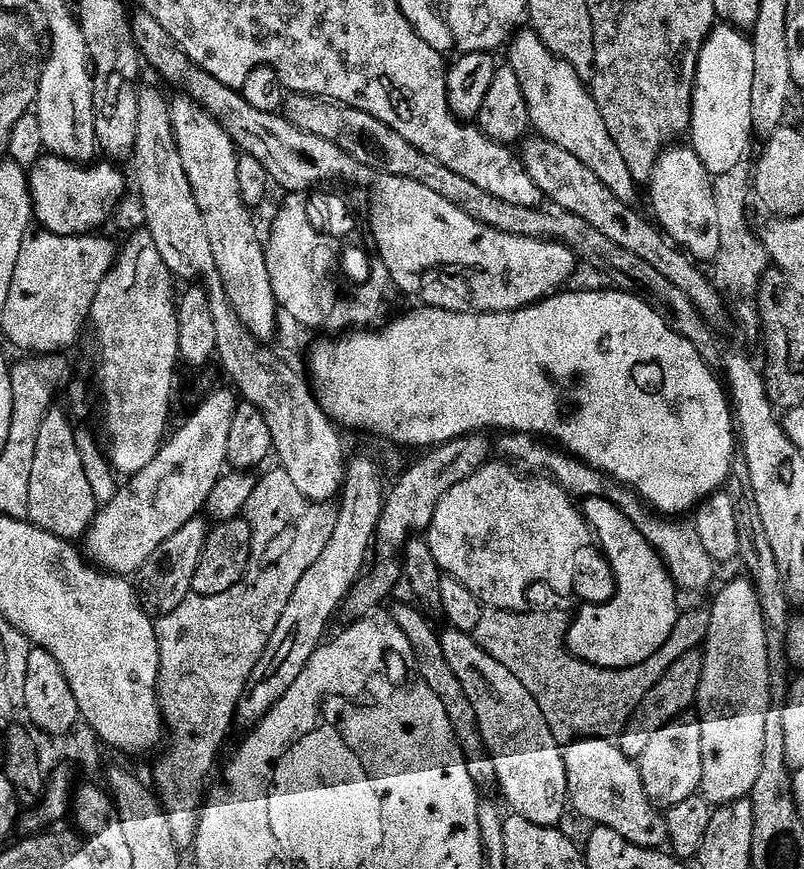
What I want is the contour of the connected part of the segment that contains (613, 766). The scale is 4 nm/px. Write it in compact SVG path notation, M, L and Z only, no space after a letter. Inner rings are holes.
M577 739L563 749L563 756L565 770L568 772L571 803L580 807L580 812L586 819L598 819L600 800L604 804L612 804L617 796L622 803L628 804L629 829L627 828L627 831L647 833L650 814L657 808L657 805L650 802L646 795L640 768L632 758L623 753L619 743L611 739Z

